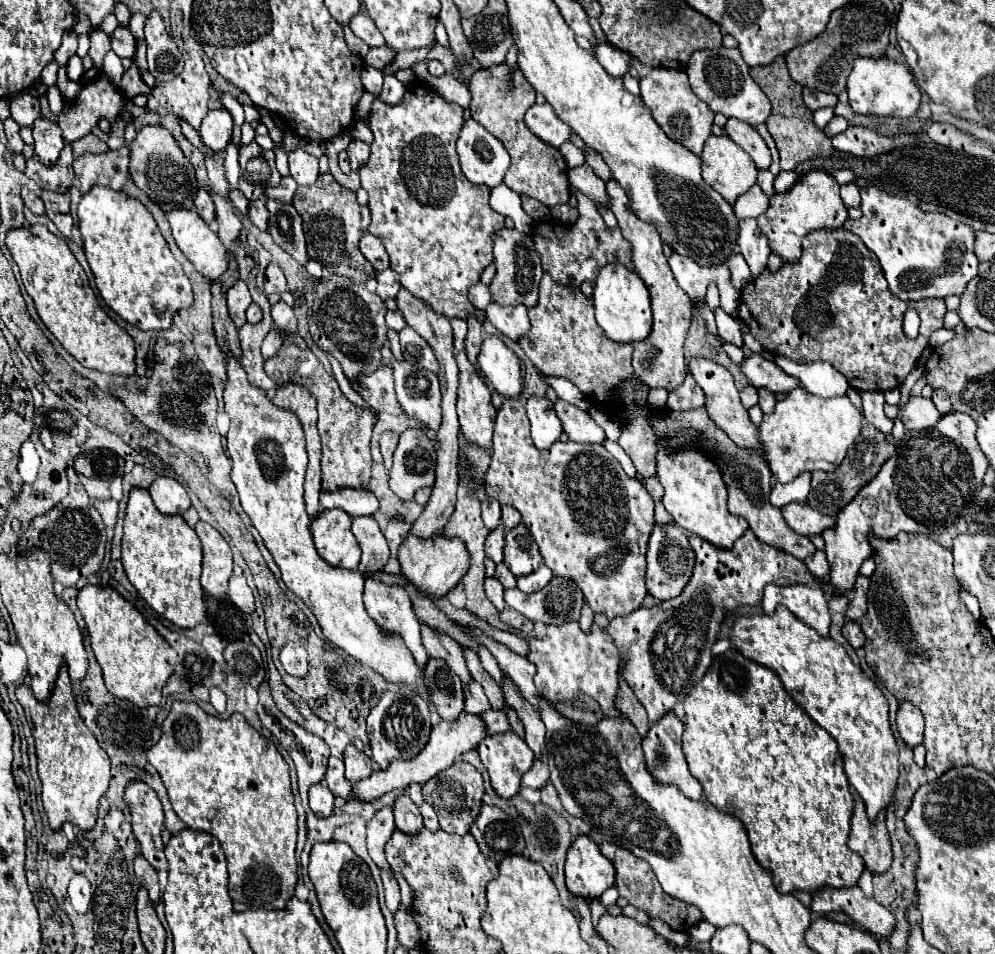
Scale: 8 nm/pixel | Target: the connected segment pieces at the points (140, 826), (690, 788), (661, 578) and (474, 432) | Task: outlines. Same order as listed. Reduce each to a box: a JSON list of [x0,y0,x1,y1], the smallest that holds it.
[[124,781,168,871],[642,713,702,801],[646,523,694,601],[450,317,496,449]]

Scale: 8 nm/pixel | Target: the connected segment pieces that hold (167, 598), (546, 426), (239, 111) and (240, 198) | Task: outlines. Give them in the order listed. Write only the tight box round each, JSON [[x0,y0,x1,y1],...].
[[122,487,206,629],[526,397,562,449],[220,94,245,126],[228,191,248,213]]

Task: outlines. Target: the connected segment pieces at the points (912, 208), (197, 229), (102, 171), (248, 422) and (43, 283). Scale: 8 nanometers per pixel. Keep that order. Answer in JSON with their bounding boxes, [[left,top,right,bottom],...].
[[844,187,978,301],[168,211,228,279],[74,145,130,193],[224,357,430,699],[6,225,136,375]]

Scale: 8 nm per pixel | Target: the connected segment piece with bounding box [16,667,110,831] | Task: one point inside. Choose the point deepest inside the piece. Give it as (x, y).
(74, 770)

